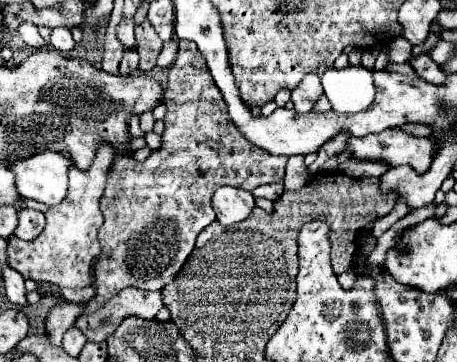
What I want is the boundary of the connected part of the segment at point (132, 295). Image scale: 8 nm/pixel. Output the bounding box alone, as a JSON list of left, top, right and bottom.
[75,287,163,343]

